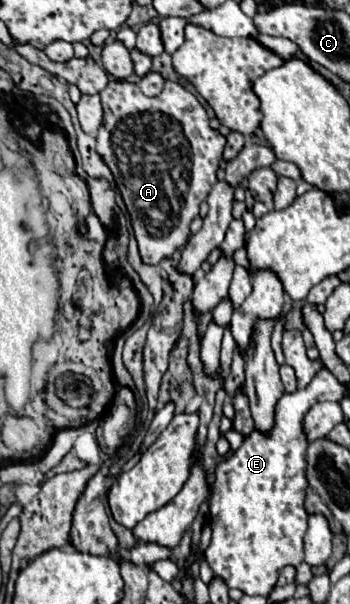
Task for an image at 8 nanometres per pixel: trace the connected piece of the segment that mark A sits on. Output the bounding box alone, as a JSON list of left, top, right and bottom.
[97,78,225,264]

